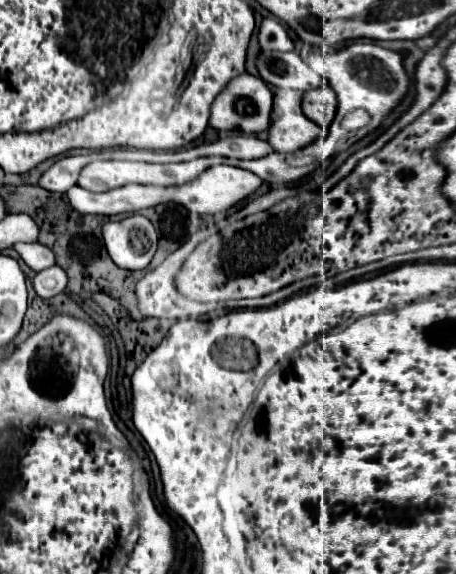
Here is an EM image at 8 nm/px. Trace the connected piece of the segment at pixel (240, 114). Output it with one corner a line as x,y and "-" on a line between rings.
251,74
237,76
235,82
223,90
211,108
211,126
215,130
241,130
245,134
259,134
269,128
269,116
271,116
271,106
273,106
273,94
269,86

